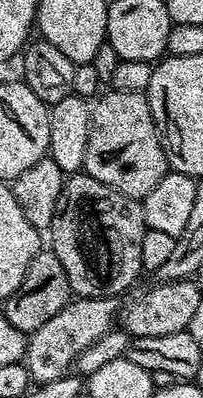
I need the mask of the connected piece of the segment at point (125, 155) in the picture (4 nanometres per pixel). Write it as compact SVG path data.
M107 91L93 101L90 110L90 133L86 151L85 175L112 186L120 194L141 201L143 196L164 178L168 171L162 137L154 125L150 103L141 92Z

